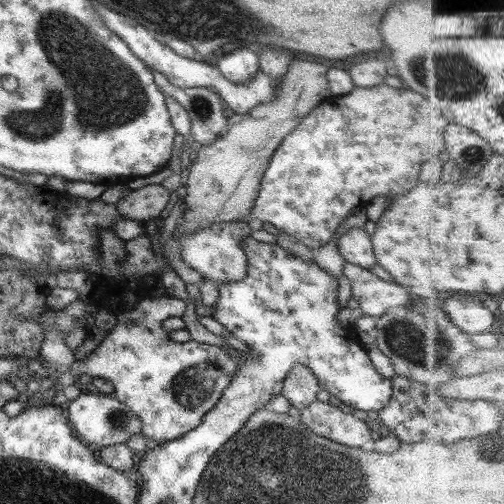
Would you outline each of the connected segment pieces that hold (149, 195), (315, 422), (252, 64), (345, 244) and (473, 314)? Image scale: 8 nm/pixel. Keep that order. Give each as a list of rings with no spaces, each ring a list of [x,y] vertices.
[[[150,184],[122,193],[114,205],[122,218],[143,223],[160,216],[169,200],[169,193],[160,184]]]
[[[321,401],[312,402],[299,410],[299,417],[304,428],[317,436],[343,446],[359,449],[371,440],[365,421],[353,417],[351,413],[343,413],[337,407]]]
[[[239,48],[231,54],[225,54],[220,60],[216,60],[216,63],[221,76],[233,84],[251,82],[259,69],[258,56],[247,48]]]
[[[349,228],[336,238],[339,254],[345,261],[367,269],[375,264],[370,236],[363,228]]]
[[[449,298],[443,304],[443,310],[450,316],[461,330],[472,334],[491,333],[496,331],[497,318],[489,308],[485,308],[479,300],[465,298]]]

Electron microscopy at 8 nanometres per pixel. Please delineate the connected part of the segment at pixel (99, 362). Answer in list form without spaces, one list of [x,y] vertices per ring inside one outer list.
[[[150,295],[142,296],[138,303],[134,305],[134,308],[130,311],[123,311],[116,315],[116,323],[111,327],[111,330],[107,333],[107,336],[103,340],[100,340],[94,346],[94,349],[82,360],[73,361],[66,370],[69,374],[74,377],[79,377],[81,374],[88,374],[92,378],[105,378],[105,380],[111,381],[113,385],[113,390],[111,396],[117,399],[119,402],[124,403],[124,405],[139,419],[140,422],[140,433],[142,436],[149,440],[155,440],[155,442],[167,442],[173,440],[174,438],[179,438],[181,434],[185,434],[189,429],[199,424],[201,417],[217,402],[220,397],[220,392],[229,384],[229,381],[233,378],[233,373],[238,367],[237,362],[235,362],[231,357],[231,351],[226,348],[220,348],[218,346],[213,346],[209,344],[201,344],[200,342],[195,342],[194,340],[189,340],[183,343],[177,343],[171,341],[171,336],[168,336],[168,332],[162,327],[162,322],[168,317],[179,317],[183,314],[185,310],[185,303],[179,299],[173,297],[153,297]]]

